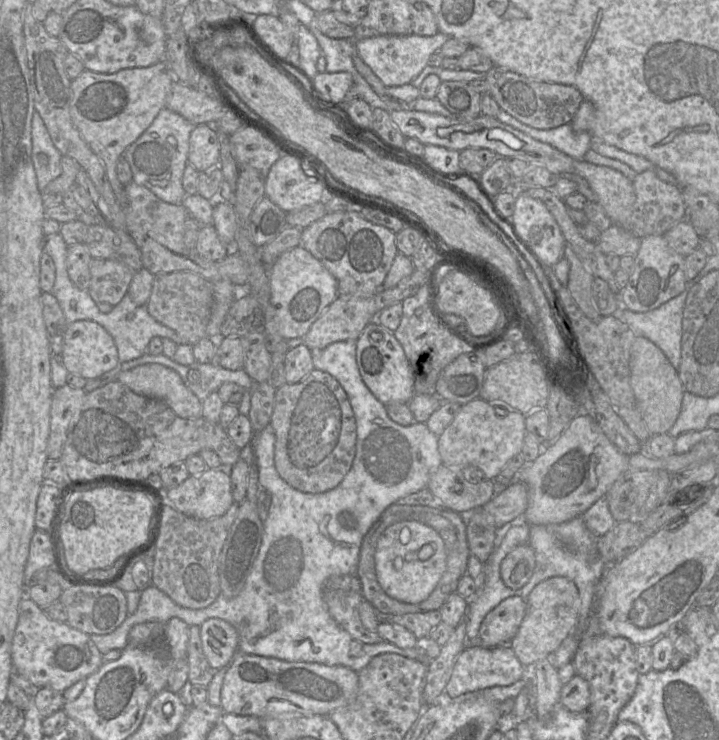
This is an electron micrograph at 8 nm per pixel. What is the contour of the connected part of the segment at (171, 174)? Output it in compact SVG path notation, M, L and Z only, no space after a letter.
M163 108L142 135L128 146L122 157L132 171L132 181L145 186L158 198L170 204L183 204L201 225L213 225L213 209L210 201L199 194L186 195L182 185L183 173L188 164L190 134L196 125L180 114Z

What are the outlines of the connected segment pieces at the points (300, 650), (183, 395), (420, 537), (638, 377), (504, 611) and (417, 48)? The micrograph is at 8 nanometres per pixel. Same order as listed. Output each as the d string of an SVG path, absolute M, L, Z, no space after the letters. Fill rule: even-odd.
M355 339L334 342L325 348L314 348L310 351L314 368L327 372L337 379L347 393L354 412L357 429L356 454L349 472L338 486L323 493L305 493L293 488L280 477L275 468L275 433L268 424L255 435L251 447L258 468L259 483L270 494L271 505L268 517L263 522L262 542L258 555L241 593L231 599L220 593L208 607L189 609L179 606L167 594L152 585L142 591L135 613L129 614L112 633L89 635L102 655L111 650L123 650L128 645L128 635L133 626L149 621L165 625L171 618L177 617L189 626L201 626L210 618L227 621L239 634L237 654L272 657L290 662L345 666L356 672L361 671L380 654L393 653L410 659L419 659L422 645L402 649L386 641L364 644L358 657L350 657L350 644L353 638L331 617L322 596L322 588L331 576L356 575L362 540L373 523L386 508L401 498L427 488L431 474L443 464L438 450L438 436L431 432L425 423L414 422L409 426L402 426L390 419L386 406L375 397L361 377L356 361Z
M145 364L128 371L118 369L113 374L135 393L164 401L181 418L202 417L203 401L168 367Z
M400 521L386 528L378 539L374 555L376 576L381 588L391 598L408 604L419 604L429 597L446 570L446 560L447 549L439 533L418 521ZM425 544L431 544L434 547L434 554L429 559L423 561L405 559L407 553L418 552Z
M636 336L631 346L630 385L650 434L668 433L680 413L685 389L663 351L645 337Z
M511 596L490 611L481 623L478 642L484 647L508 645L525 617L527 599Z
M442 32L432 36L380 35L355 40L355 49L386 87L400 86L411 83L428 65L430 56L440 51L449 37Z

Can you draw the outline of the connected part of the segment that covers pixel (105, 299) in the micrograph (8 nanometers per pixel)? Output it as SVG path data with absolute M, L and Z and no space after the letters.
M93 259L90 273L90 296L96 304L108 303L112 306L116 306L128 294L134 275L127 265L107 259Z

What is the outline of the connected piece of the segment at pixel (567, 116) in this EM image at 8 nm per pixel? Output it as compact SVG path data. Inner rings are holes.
M493 66L485 74L489 94L501 109L525 125L548 130L571 123L584 97L574 86L534 81L502 67Z

